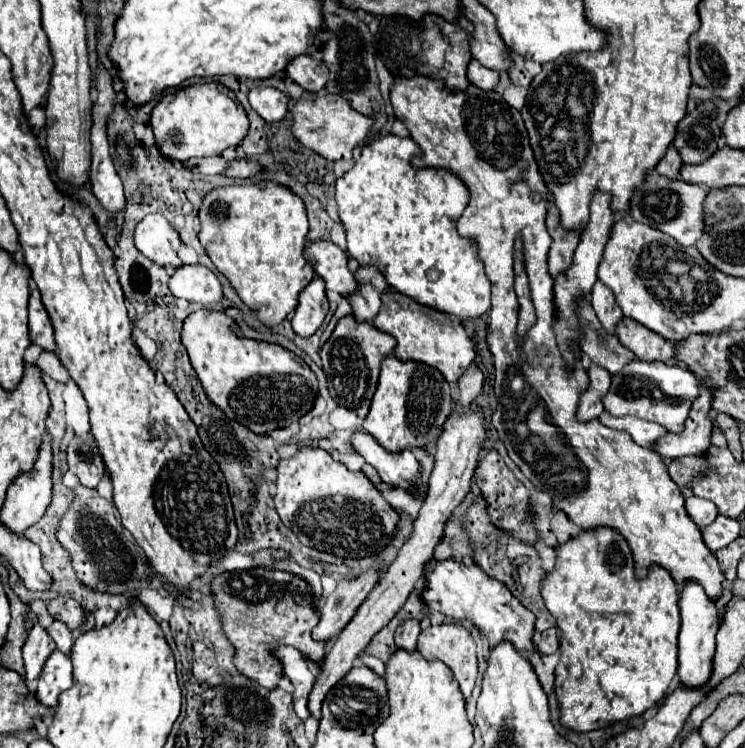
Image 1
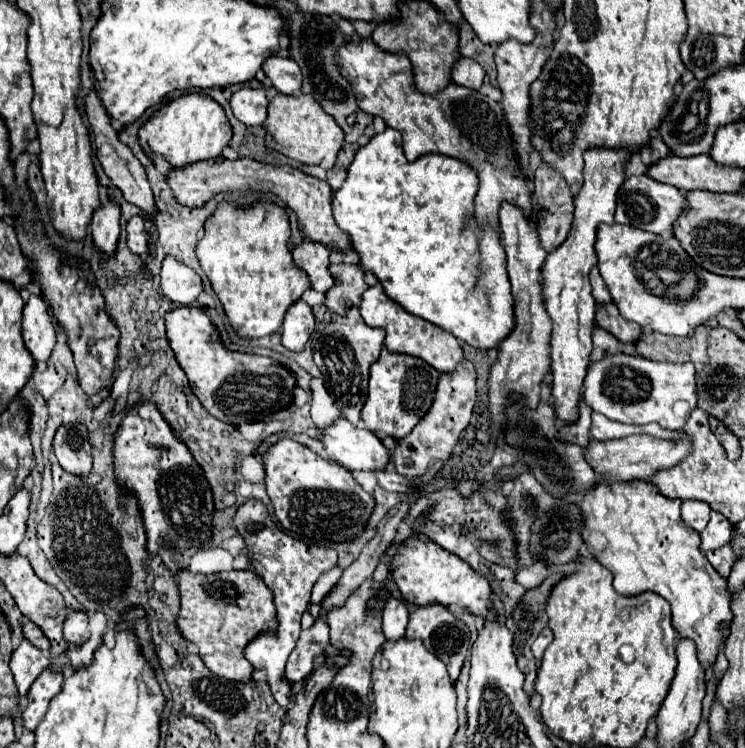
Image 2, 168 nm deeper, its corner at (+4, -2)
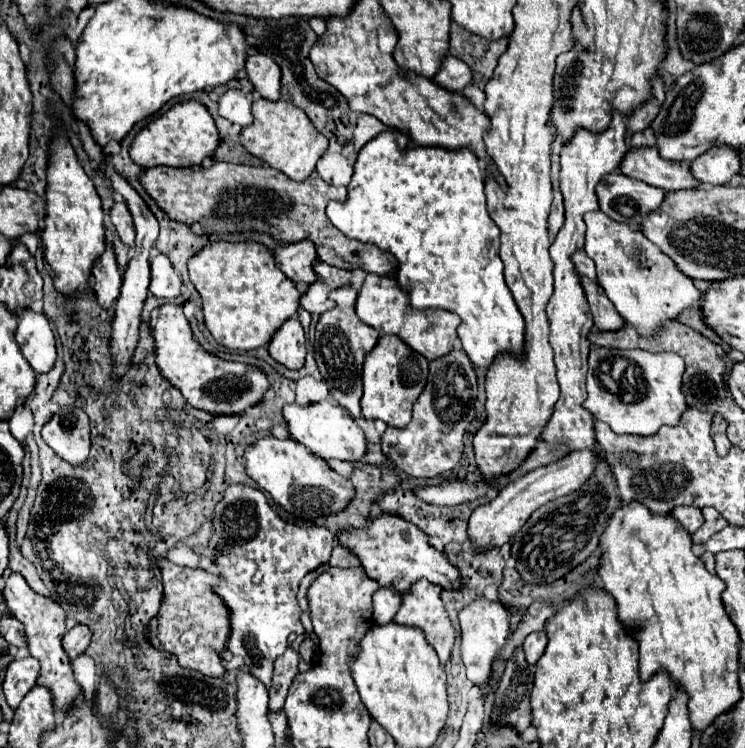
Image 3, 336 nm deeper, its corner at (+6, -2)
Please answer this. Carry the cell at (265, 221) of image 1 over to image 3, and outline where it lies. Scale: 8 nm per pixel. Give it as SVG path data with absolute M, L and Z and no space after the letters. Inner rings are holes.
M218 240L204 246L188 260L188 272L200 292L206 326L218 344L232 350L252 350L272 340L268 352L276 362L290 370L302 368L306 358L306 338L300 320L294 316L300 306L300 292L296 290L296 284L280 272L272 250L252 240Z

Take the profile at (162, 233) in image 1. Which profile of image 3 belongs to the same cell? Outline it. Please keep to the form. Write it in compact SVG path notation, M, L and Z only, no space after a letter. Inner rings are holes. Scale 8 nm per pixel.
M116 202L112 212L110 212L110 218L112 218L112 224L116 226L116 230L120 234L120 240L126 246L132 246L136 232L134 232L134 224L132 224L132 214L128 212L126 204L124 202Z

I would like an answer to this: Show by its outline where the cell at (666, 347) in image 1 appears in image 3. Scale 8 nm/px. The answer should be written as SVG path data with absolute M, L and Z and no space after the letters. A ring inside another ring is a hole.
M582 278L582 286L586 290L586 298L590 302L590 312L594 316L594 326L602 332L614 332L616 328L624 326L624 318L618 316L616 308L612 308L612 302L604 296L600 284Z

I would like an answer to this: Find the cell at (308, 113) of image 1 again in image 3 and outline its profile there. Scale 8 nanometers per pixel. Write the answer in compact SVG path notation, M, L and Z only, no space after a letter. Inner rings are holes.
M256 100L252 104L252 114L254 124L242 130L242 144L246 150L292 180L306 180L314 172L318 158L328 150L328 138L316 132L316 126L304 116L304 110L284 100Z

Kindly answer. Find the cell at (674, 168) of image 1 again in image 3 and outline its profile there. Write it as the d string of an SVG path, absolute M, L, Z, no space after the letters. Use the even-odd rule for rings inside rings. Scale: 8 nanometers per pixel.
M646 128L644 132L636 132L630 140L630 148L652 148L656 144L656 136L652 128Z

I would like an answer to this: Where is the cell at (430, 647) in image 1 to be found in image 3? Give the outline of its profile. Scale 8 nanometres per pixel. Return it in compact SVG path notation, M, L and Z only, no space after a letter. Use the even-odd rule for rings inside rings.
M418 580L412 590L408 594L402 596L402 606L396 614L396 622L398 624L404 624L404 626L414 626L414 628L420 628L428 640L428 644L436 650L442 666L450 660L452 656L452 646L454 646L454 640L456 640L456 630L448 618L448 612L444 608L444 602L440 598L440 592L442 588L440 586L434 586L430 584L428 580Z

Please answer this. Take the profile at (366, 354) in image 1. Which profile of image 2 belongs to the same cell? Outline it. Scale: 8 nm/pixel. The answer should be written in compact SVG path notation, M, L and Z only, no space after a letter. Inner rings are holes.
M358 308L346 312L346 316L334 314L314 344L314 362L322 372L326 390L340 408L342 416L354 420L354 424L362 424L360 410L368 394L368 368L378 360L382 346L384 332L380 328L370 328L368 324L362 324Z

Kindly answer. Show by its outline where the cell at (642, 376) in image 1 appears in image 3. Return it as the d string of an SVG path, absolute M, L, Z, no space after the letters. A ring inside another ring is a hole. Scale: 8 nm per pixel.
M592 348L588 358L588 398L584 400L584 408L606 422L616 434L642 434L650 436L660 426L676 426L680 416L688 408L686 396L682 394L682 376L684 376L684 360L676 354L654 354L646 350L614 350L614 348Z

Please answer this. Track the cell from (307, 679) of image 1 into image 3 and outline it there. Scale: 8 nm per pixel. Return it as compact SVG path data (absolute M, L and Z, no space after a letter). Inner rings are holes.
M234 484L226 488L224 498L216 506L212 524L214 536L208 548L212 550L222 576L222 582L214 592L228 604L232 616L232 634L228 638L228 650L236 656L242 656L252 676L256 676L268 688L268 684L272 684L272 664L276 656L284 654L288 646L288 636L292 632L304 632L304 626L300 622L302 610L296 600L300 580L310 570L316 570L318 566L330 560L330 552L334 548L334 534L326 528L300 528L284 522L270 508L264 492L244 484ZM254 546L264 546L264 550L254 556Z

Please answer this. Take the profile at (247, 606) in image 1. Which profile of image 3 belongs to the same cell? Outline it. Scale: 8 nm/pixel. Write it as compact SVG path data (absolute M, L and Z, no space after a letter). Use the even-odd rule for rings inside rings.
M160 560L160 572L164 582L164 600L156 620L152 622L158 632L158 642L164 650L178 656L180 666L202 672L204 676L224 676L222 652L226 650L230 636L230 612L222 600L216 600L214 586L220 584L218 574L204 572L200 568L184 568L170 560Z

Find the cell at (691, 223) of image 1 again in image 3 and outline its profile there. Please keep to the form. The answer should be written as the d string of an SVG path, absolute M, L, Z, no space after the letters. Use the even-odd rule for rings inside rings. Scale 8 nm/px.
M622 172L608 174L596 188L600 210L616 222L640 228L644 216L652 214L664 202L666 192L650 184L638 182Z

